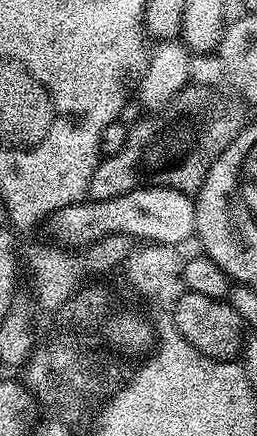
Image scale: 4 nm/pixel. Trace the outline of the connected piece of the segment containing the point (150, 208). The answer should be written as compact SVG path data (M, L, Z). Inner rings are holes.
M140 187L121 197L92 200L87 199L69 206L50 216L51 233L56 242L87 247L94 240L115 233L129 236L137 241L177 247L177 244L192 238L195 232L196 213L194 200L172 187Z

